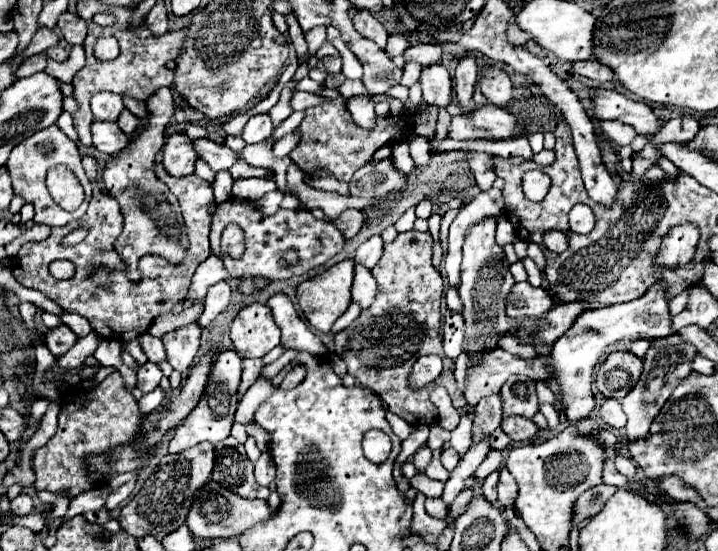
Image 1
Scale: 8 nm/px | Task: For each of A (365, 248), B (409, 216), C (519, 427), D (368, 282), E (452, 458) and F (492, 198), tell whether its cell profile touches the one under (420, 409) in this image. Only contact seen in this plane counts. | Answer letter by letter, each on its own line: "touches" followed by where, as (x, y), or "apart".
A: touches (380, 257)
B: touches (405, 231)
C: apart
D: touches (376, 291)
E: apart
F: touches (444, 276)

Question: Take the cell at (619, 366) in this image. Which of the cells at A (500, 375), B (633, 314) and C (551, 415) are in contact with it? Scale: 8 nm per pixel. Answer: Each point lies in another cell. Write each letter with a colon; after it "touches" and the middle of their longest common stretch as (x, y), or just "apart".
A: apart
B: touches (598, 367)
C: apart

